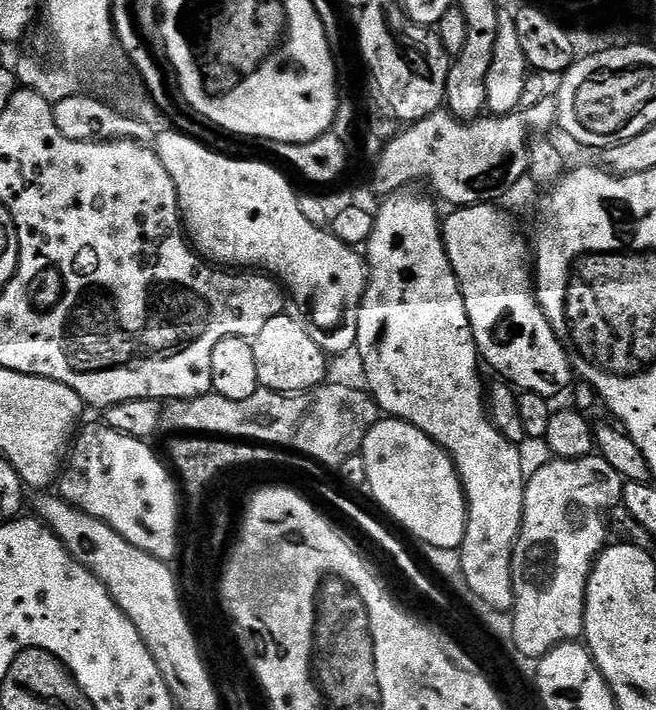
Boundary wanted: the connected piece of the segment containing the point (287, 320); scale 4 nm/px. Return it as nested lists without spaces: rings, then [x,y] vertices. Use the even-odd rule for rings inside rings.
[[[281,314],[270,318],[270,322],[266,322],[266,326],[262,326],[262,330],[258,330],[258,334],[252,340],[254,363],[258,366],[258,382],[261,389],[270,392],[310,392],[329,379],[330,360],[318,346],[318,342],[314,342],[311,331],[295,315],[288,315]]]

